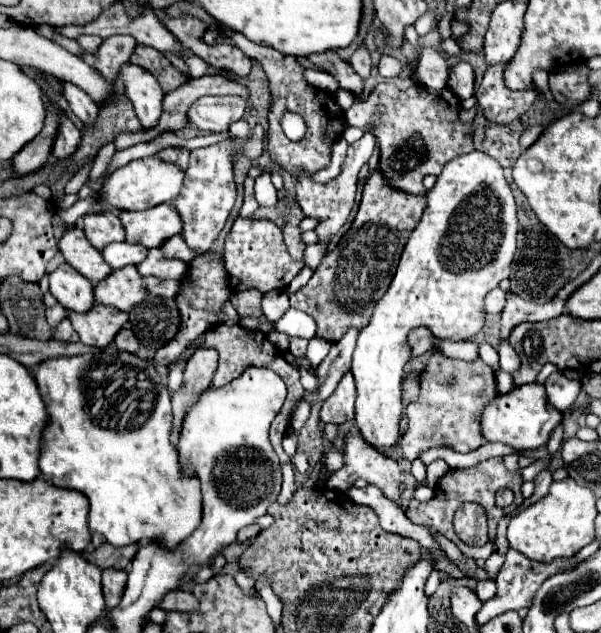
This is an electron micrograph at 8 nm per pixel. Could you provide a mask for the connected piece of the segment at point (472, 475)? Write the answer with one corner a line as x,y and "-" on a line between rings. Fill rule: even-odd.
490,458
490,460
486,460
486,462
480,462
480,464
472,466
472,468
448,470
448,472
442,476
442,480
436,484
436,488
434,488
436,494
434,494
434,498
432,498
430,502
410,500
410,504
406,506
404,514
408,516
408,520
410,520
412,524
420,524
420,526
432,528
432,530
440,532
442,536
446,536
448,540
452,540
466,558
474,558
474,560
484,558
484,560
486,560
486,558
492,554
492,550
494,550
494,548
492,548
492,540
494,540
496,528
490,528
490,530
488,530
488,536
490,536
488,544
484,544
482,548
470,548
468,544
464,544
464,542
456,536
456,532
454,532
454,528
452,528
452,516
454,516
454,512
458,510
458,506
462,506
464,502
476,502
476,504
480,504
480,506
486,510
486,516
488,516
490,524
494,524
494,522
498,522
504,514
510,514
512,510
516,510
516,508
522,504
522,500
524,500
522,494
520,494
522,482
524,482
522,476
520,476
518,472
510,472
510,470
504,466
504,460
502,460
502,458
-
500,488
510,488
510,490
514,492
516,500
514,500
512,506
508,506
508,508
498,508
498,506
494,504
494,494
496,494

